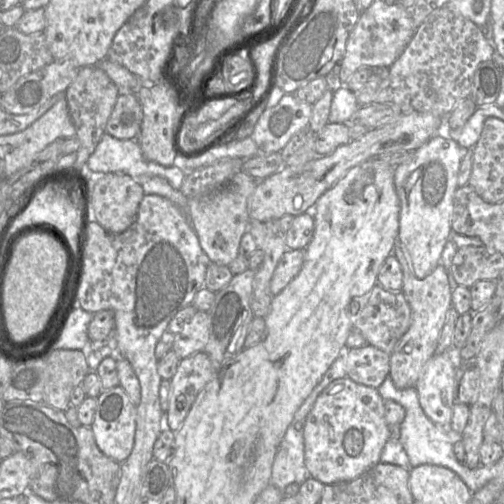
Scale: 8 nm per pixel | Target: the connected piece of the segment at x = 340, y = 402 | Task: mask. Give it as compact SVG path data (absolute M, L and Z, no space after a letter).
M347 376L332 381L317 397L304 425L304 461L310 476L323 484L352 480L378 462L385 443L390 438L385 420L384 399L377 388L358 384Z

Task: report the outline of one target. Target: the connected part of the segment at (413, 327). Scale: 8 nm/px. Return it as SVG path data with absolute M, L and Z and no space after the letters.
M397 239L394 244L394 255L401 264L403 273L402 292L411 309L411 321L408 329L402 335L390 354L389 375L394 385L399 389L415 387L417 380L428 362L435 354L438 339L445 323L449 308L452 306L448 275L442 264L425 278L416 277L410 254L407 248Z

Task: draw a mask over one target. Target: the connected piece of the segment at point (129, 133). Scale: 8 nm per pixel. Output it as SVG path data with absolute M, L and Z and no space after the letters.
M121 93L106 123L105 132L117 139L137 139L142 119L142 106L136 94Z

